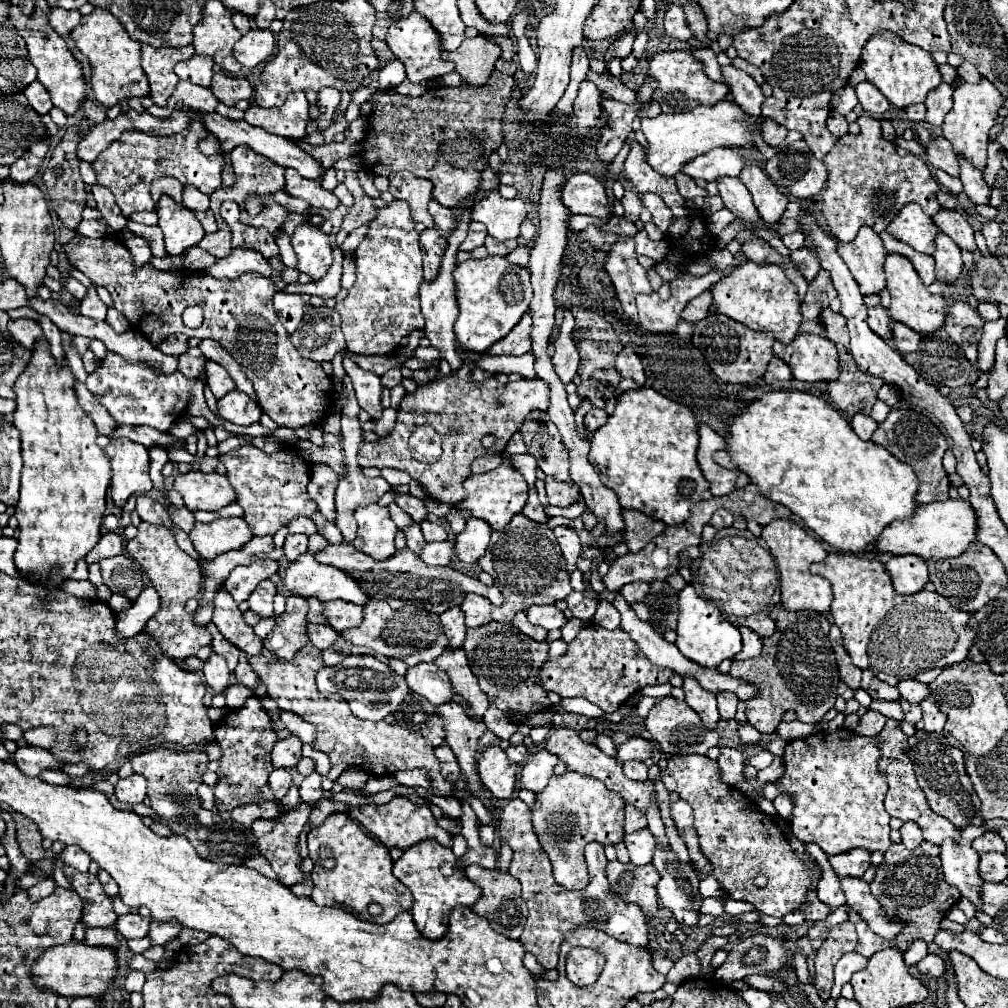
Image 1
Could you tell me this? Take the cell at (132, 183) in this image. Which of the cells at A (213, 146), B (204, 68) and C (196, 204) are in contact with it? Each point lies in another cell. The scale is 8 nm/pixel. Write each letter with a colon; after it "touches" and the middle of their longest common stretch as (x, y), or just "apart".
A: touches (201, 151)
B: apart
C: touches (197, 188)

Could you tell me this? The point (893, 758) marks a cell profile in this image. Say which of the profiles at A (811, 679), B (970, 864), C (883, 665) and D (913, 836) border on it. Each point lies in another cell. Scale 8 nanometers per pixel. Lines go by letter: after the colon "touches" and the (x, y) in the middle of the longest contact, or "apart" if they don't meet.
A: apart
B: touches (951, 837)
C: apart
D: touches (918, 827)

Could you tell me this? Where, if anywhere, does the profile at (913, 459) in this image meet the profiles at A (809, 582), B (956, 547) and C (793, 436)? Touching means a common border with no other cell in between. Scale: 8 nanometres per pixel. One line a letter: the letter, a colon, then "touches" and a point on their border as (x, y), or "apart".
A: apart
B: touches (933, 501)
C: touches (904, 463)

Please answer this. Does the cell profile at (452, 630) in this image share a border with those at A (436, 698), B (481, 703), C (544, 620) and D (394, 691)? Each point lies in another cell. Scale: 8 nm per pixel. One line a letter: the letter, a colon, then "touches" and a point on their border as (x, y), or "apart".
A: apart
B: touches (454, 648)
C: apart
D: apart

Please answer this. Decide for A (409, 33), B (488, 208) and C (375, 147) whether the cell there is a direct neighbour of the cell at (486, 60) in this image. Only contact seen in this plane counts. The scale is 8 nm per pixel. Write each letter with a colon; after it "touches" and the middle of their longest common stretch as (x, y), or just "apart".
A: touches (447, 60)
B: apart
C: touches (484, 84)

